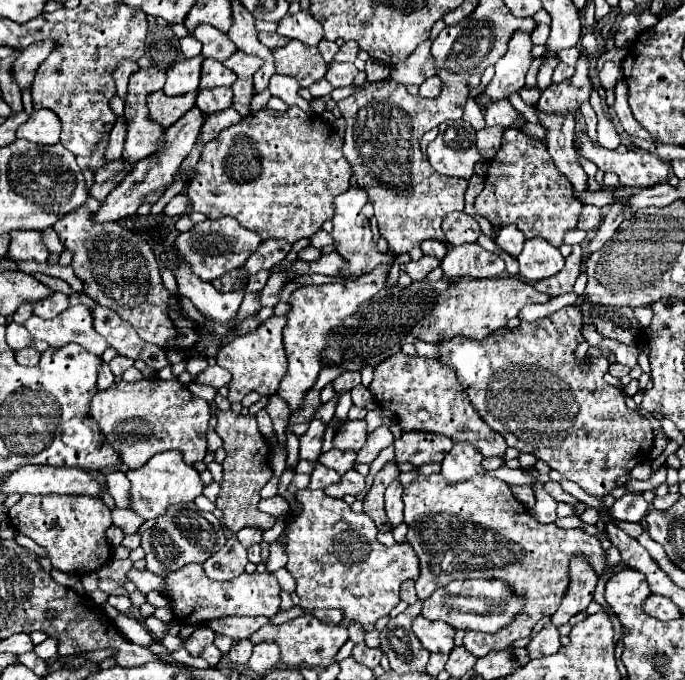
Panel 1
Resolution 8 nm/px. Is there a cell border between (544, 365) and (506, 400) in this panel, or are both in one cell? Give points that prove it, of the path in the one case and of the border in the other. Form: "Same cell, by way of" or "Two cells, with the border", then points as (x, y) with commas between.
Same cell, by way of (528, 381)

